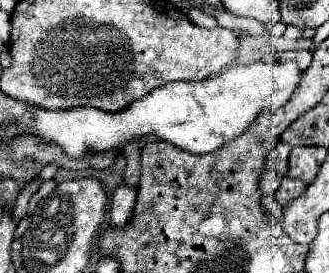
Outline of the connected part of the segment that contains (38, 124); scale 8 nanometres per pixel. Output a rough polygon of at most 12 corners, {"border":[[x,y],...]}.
{"border":[[295,62],[17,122],[71,158],[157,134],[207,154],[293,96]]}

